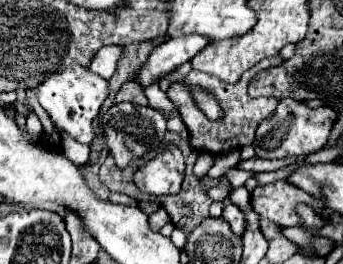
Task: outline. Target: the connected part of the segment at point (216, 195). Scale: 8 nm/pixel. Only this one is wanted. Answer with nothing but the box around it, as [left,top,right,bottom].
[209,176,233,200]

